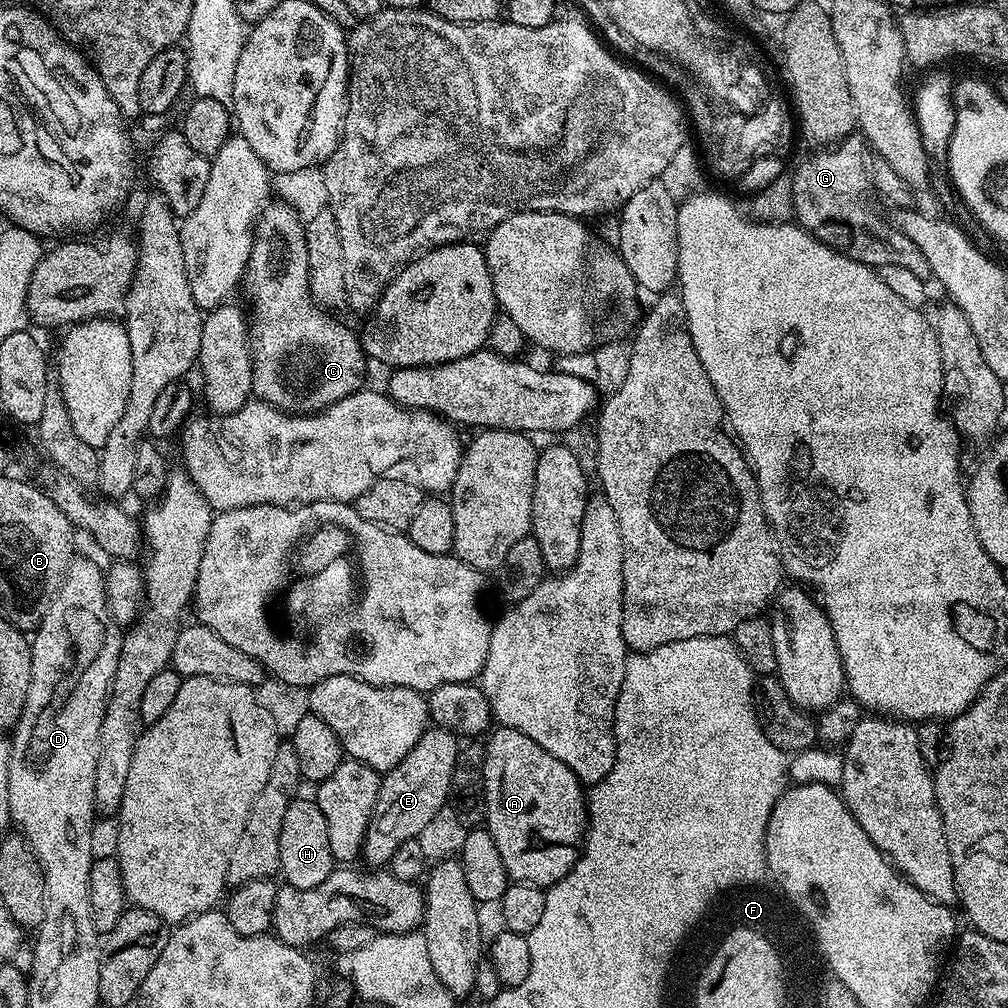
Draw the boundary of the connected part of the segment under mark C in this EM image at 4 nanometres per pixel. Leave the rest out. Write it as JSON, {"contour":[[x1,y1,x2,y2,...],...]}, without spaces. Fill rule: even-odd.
{"contour":[[272,202,260,214,254,225,254,238,264,238,270,230,286,230,290,242,292,264,286,268,264,268,264,246,253,239,248,268,244,271,242,292,252,303,250,308,250,347,252,349,252,396,264,403,293,414,311,414,329,408,334,402,361,391,366,357,357,333,335,320,312,298,308,285,307,242,304,237,305,221,300,213,285,202]]}

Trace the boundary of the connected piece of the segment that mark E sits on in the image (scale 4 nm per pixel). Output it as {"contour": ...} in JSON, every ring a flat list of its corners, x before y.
{"contour":[[429,727,422,734,422,738,418,738,418,742,414,742,414,750,410,750,410,754,406,754,406,758,402,758,402,762,398,762,398,766,394,766,381,775,378,798,374,802,374,810,370,814,370,826,366,826,362,851,363,863,368,863,365,865,387,865,394,850,398,850,398,846,402,846,402,842,417,839,422,834,422,830,429,825,430,820,434,818,434,814,437,814,438,810,449,803,448,791,454,770,454,754,457,743,457,737,447,728]]}

